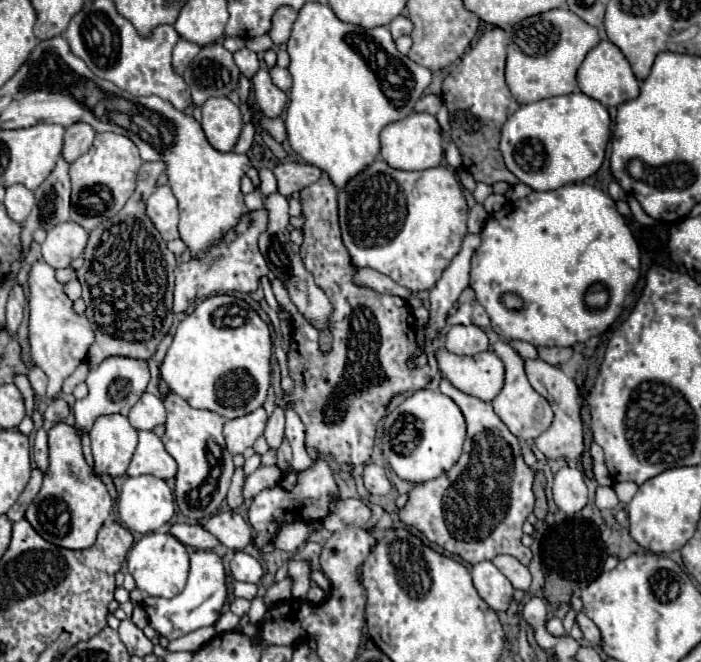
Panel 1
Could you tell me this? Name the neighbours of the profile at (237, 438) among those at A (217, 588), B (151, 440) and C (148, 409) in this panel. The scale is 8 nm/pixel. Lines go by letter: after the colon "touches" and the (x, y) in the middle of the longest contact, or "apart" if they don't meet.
A: apart
B: apart
C: apart

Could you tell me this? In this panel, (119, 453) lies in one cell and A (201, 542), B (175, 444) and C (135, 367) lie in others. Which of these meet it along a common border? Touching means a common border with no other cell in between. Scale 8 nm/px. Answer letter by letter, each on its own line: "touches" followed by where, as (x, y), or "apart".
A: apart
B: apart
C: touches (105, 414)

